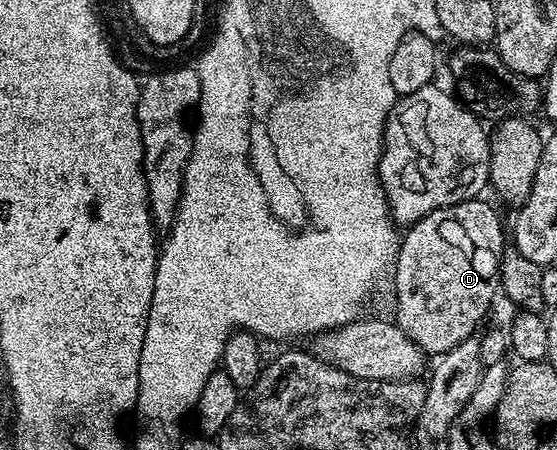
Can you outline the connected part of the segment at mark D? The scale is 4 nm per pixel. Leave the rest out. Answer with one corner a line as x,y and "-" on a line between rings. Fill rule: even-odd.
485,198
469,199
463,203
456,205
448,205
444,209
436,209
432,213
428,213
420,221
409,224
410,231
401,236
398,244
398,254
392,264
392,272
394,271
394,303
398,306
398,316
396,322
398,328
401,329
406,336
416,344
421,351
425,351
427,356
441,357
447,355
452,349
456,349
456,345
460,345
460,341
464,341
469,335
475,334
482,323
482,318
490,311
490,302
494,299
494,294
499,294
499,256
500,248
503,246
502,241
502,219
485,203

